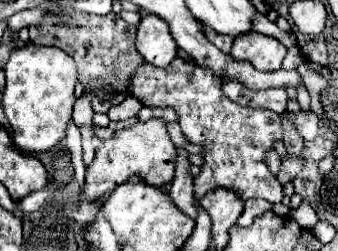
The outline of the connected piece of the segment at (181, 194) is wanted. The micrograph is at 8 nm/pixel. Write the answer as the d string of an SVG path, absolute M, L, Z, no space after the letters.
M177 148L177 172L175 180L171 184L171 198L179 210L189 214L191 218L197 218L197 210L193 206L193 176L191 176L191 162L189 152L185 148Z

